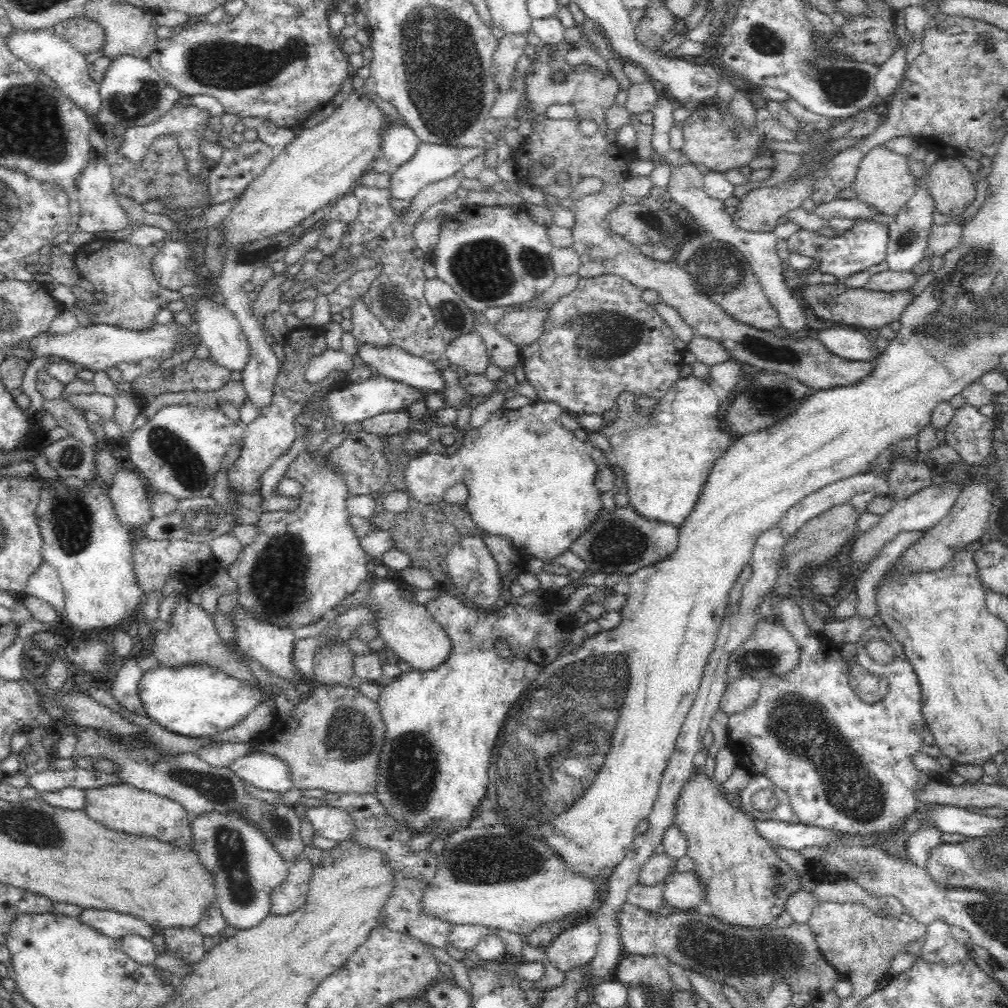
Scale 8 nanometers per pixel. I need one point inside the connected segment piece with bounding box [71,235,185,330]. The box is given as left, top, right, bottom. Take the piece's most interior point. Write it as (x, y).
(123, 271)

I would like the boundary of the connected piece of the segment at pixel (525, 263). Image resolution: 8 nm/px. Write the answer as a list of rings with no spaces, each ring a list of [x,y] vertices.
[[[524,205],[520,206],[464,206],[460,212],[450,215],[442,222],[438,242],[434,246],[433,265],[436,277],[454,290],[466,306],[476,312],[487,308],[510,306],[534,301],[535,297],[549,290],[556,282],[558,274],[551,261],[553,244],[547,228],[534,222]]]

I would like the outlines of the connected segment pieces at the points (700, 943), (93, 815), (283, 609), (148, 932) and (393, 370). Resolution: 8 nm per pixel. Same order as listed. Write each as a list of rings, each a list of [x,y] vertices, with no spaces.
[[[628,902],[619,908],[618,922],[623,950],[628,954],[656,955],[674,965],[710,977],[718,984],[726,983],[751,1004],[760,1002],[776,983],[788,983],[790,996],[799,992],[816,996],[823,992],[833,992],[834,983],[844,978],[844,975],[840,974],[820,952],[814,933],[807,922],[793,920],[791,924],[784,927],[750,928],[722,922],[713,914],[705,915],[696,908],[675,910],[668,916],[664,916],[661,912],[648,912],[645,908]]]
[[[106,784],[84,790],[84,812],[99,825],[113,831],[122,831],[131,835],[154,837],[174,846],[192,844],[190,817],[187,810],[175,800],[166,796],[138,790],[127,784]]]
[[[303,450],[296,456],[296,458],[290,462],[288,468],[285,471],[284,476],[297,480],[302,484],[301,492],[298,496],[298,506],[296,510],[274,510],[264,511],[258,513],[258,520],[252,524],[257,527],[257,535],[251,544],[243,545],[238,558],[227,567],[227,572],[232,577],[232,580],[236,580],[238,583],[238,594],[240,597],[237,602],[241,604],[246,611],[256,614],[256,617],[262,618],[262,621],[268,621],[274,625],[282,627],[290,627],[292,629],[299,627],[304,624],[311,624],[318,621],[322,617],[331,614],[333,612],[333,607],[338,604],[343,598],[346,598],[348,594],[352,594],[360,582],[366,582],[369,580],[371,575],[368,575],[368,562],[370,558],[367,556],[367,552],[360,546],[360,538],[357,537],[352,525],[349,523],[349,517],[351,515],[352,508],[348,504],[348,495],[351,495],[349,488],[346,486],[345,478],[342,478],[331,464],[327,460],[326,456],[320,458],[320,460],[315,459],[313,455],[314,451]]]
[[[84,908],[77,915],[82,924],[91,926],[102,934],[113,939],[119,939],[124,934],[139,934],[144,938],[151,939],[156,929],[132,915],[120,914],[115,910],[100,908]]]
[[[358,342],[355,359],[364,366],[372,366],[376,372],[390,380],[406,383],[414,388],[425,388],[428,392],[435,390],[444,393],[444,379],[440,375],[440,370],[436,369],[431,362],[428,362],[421,356],[414,356],[406,349],[396,346],[392,342],[390,344],[368,344],[367,342]]]

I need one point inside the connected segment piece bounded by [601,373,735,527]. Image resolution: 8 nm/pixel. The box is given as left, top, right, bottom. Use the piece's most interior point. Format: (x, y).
(667, 454)

